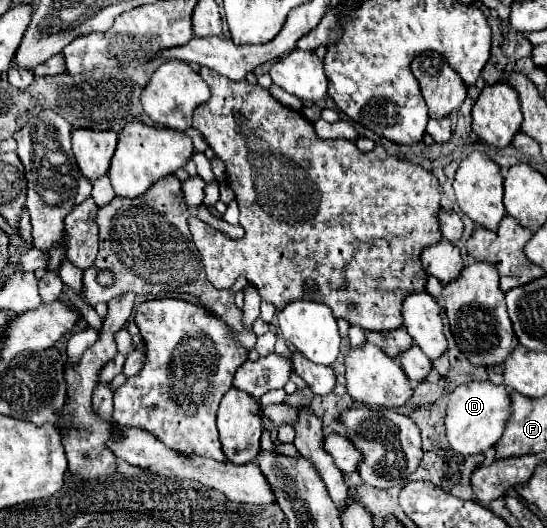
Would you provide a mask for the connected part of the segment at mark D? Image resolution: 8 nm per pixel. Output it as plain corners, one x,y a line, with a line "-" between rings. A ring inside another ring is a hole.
472,381
466,385
458,385
450,393
450,401
448,401
446,437
452,449
462,455
482,453
498,443
510,419
510,413
512,413
510,389
506,385
494,385
490,381

